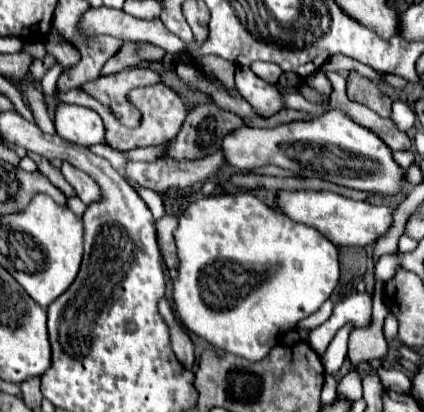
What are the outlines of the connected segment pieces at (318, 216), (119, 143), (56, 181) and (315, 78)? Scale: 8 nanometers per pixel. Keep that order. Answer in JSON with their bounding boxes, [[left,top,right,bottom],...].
[[278,192,394,246],[58,84,188,150],[28,154,74,198],[306,72,330,94]]

